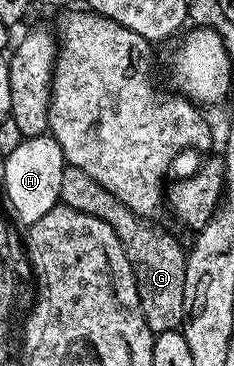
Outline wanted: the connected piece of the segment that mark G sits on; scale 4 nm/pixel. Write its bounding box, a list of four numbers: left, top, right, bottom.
[60,165,188,334]

